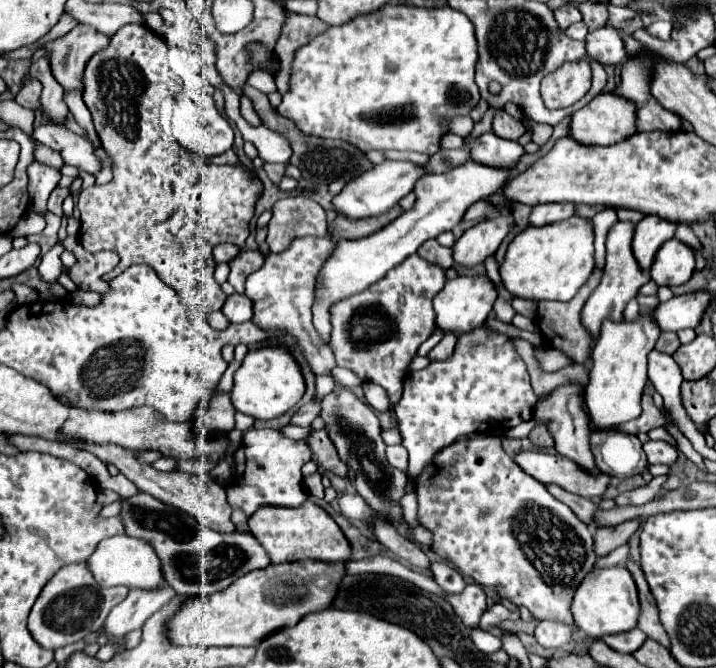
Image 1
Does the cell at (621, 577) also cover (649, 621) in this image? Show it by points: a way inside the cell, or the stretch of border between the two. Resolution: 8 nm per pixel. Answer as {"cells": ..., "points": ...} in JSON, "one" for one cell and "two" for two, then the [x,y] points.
{"cells":"two","points":[[625,565],[633,575],[641,603],[641,615],[636,628]]}

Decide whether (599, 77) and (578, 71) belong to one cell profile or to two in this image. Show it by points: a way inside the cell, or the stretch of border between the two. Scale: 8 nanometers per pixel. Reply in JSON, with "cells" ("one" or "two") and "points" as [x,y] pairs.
{"cells":"two","points":[[578,103],[590,90],[592,84],[589,60]]}

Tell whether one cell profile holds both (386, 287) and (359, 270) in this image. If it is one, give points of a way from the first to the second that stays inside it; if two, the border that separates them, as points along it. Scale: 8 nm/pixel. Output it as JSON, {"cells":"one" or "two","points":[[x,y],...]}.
{"cells":"two","points":[[330,345],[332,332],[330,307],[335,302],[366,290],[371,284],[384,278],[389,270],[404,262],[411,254],[417,253]]}

